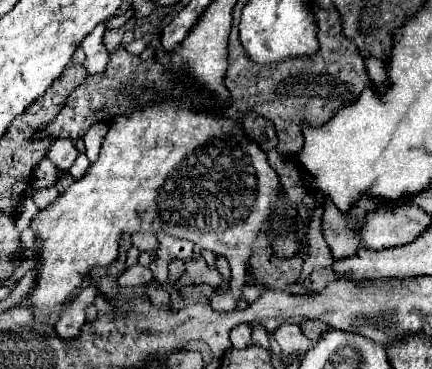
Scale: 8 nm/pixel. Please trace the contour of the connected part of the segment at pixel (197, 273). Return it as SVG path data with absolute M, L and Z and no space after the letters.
M198 258L198 260L188 260L186 262L186 270L178 280L178 286L196 286L196 284L210 284L210 286L218 286L222 282L222 274L218 270L210 270L210 266Z

